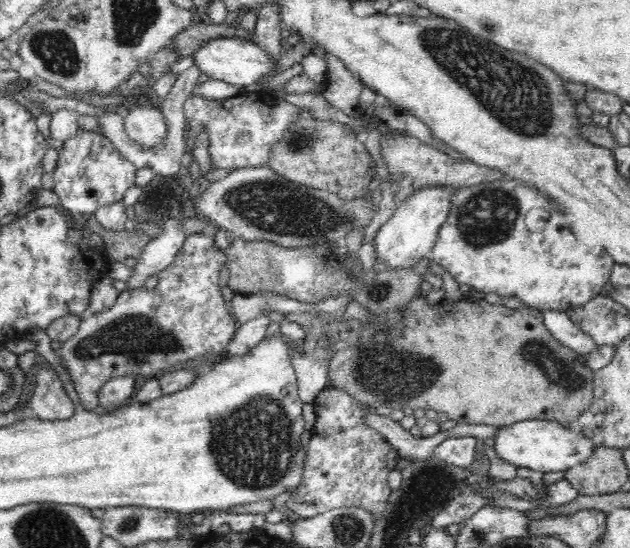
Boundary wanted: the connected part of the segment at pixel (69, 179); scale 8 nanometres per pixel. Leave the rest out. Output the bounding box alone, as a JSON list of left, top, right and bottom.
[53,129,137,216]

